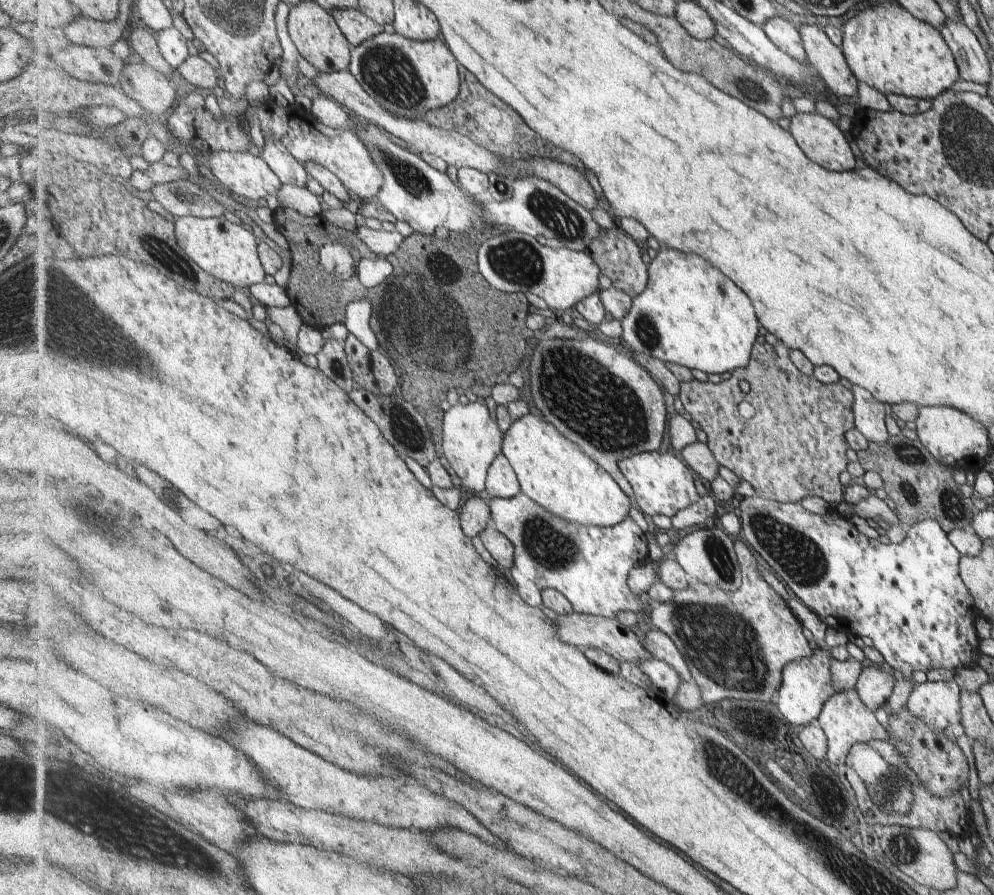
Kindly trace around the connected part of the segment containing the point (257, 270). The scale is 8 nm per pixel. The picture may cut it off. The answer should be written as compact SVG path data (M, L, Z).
M223 216L179 217L175 218L175 224L179 246L203 271L241 289L264 283L267 272L260 260L260 244L257 244L255 234L245 224L229 222Z

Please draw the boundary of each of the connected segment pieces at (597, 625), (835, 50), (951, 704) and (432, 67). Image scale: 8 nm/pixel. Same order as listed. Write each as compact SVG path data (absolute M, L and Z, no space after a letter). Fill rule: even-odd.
M575 611L569 615L558 616L557 621L553 622L557 624L556 634L558 638L562 642L577 646L581 650L600 649L613 656L617 661L627 661L636 665L639 661L652 658L644 648L644 644L641 644L641 640L634 630L631 627L623 626L617 618L599 617Z
M811 24L799 27L810 64L817 70L831 94L853 98L859 93L859 80L853 75L844 51L827 36L824 28Z
M953 679L912 685L904 708L926 728L943 732L951 724L959 723L960 689Z
M383 32L375 39L353 47L352 62L348 71L357 78L367 95L370 95L391 115L403 119L424 119L432 111L452 104L459 97L461 91L461 65L443 37L433 41L415 41L398 33Z

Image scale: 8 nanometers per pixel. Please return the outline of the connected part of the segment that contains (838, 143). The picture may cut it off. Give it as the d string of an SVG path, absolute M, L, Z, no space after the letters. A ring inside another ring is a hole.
M796 113L791 118L790 132L811 160L823 168L850 172L857 169L857 158L849 146L843 130L821 114Z

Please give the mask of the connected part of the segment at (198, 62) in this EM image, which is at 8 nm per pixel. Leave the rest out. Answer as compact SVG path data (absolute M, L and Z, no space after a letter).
M190 56L177 70L186 81L203 91L217 90L222 86L219 71L209 66L201 56Z

